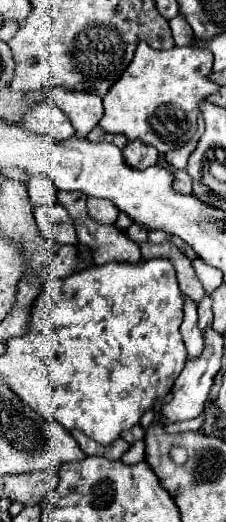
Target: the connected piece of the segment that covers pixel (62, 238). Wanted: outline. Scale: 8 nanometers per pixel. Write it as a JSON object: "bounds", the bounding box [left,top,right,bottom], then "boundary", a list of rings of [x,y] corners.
{"bounds":[34,204,78,244],"boundary":[[[62,204],[34,206],[34,218],[48,240],[56,244],[78,244],[74,222]]]}

